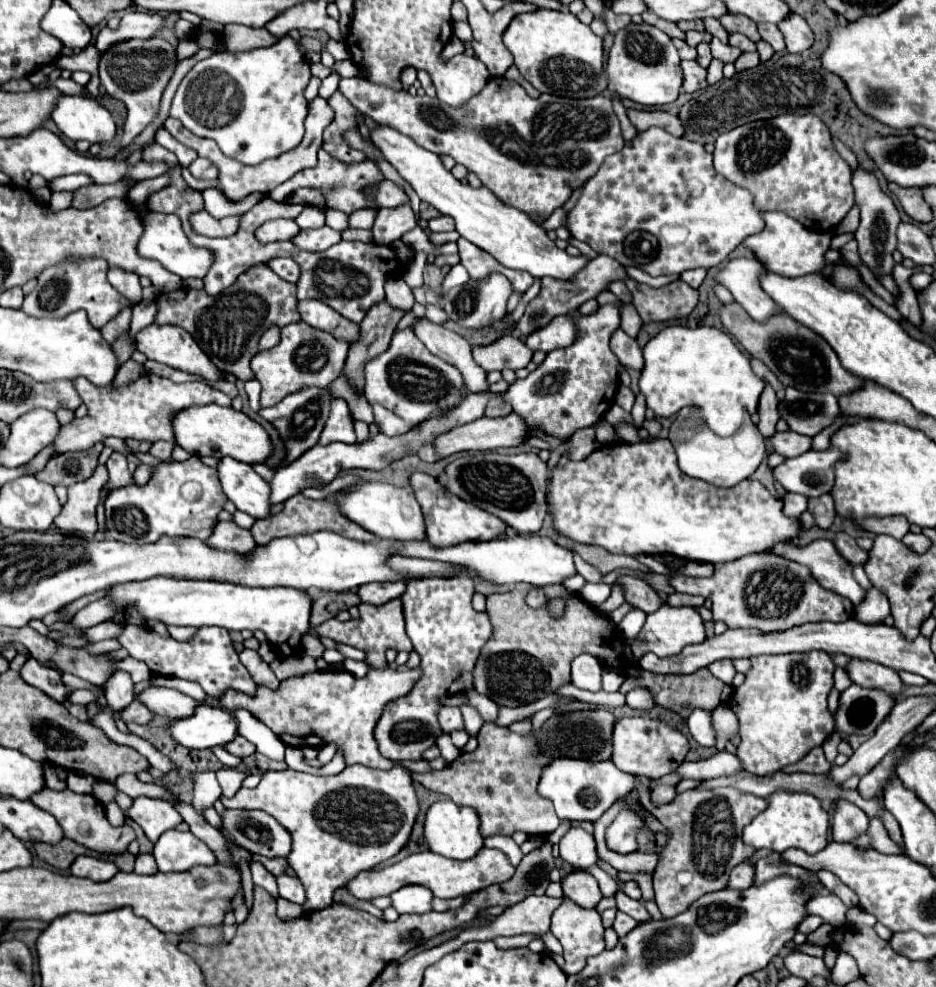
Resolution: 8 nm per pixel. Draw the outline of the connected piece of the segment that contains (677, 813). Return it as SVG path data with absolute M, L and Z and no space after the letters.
M636 777L636 781L638 785L634 785L634 791L640 795L640 803L648 811L652 811L652 815L672 833L654 869L656 905L664 919L672 919L674 915L686 911L704 893L726 889L730 871L738 863L750 859L756 853L754 847L742 843L742 827L748 825L752 817L762 813L768 801L762 797L754 797L750 793L748 795L738 793L736 789L730 787L718 789L696 787L680 793L668 805L654 805L650 801L652 793L650 779Z

